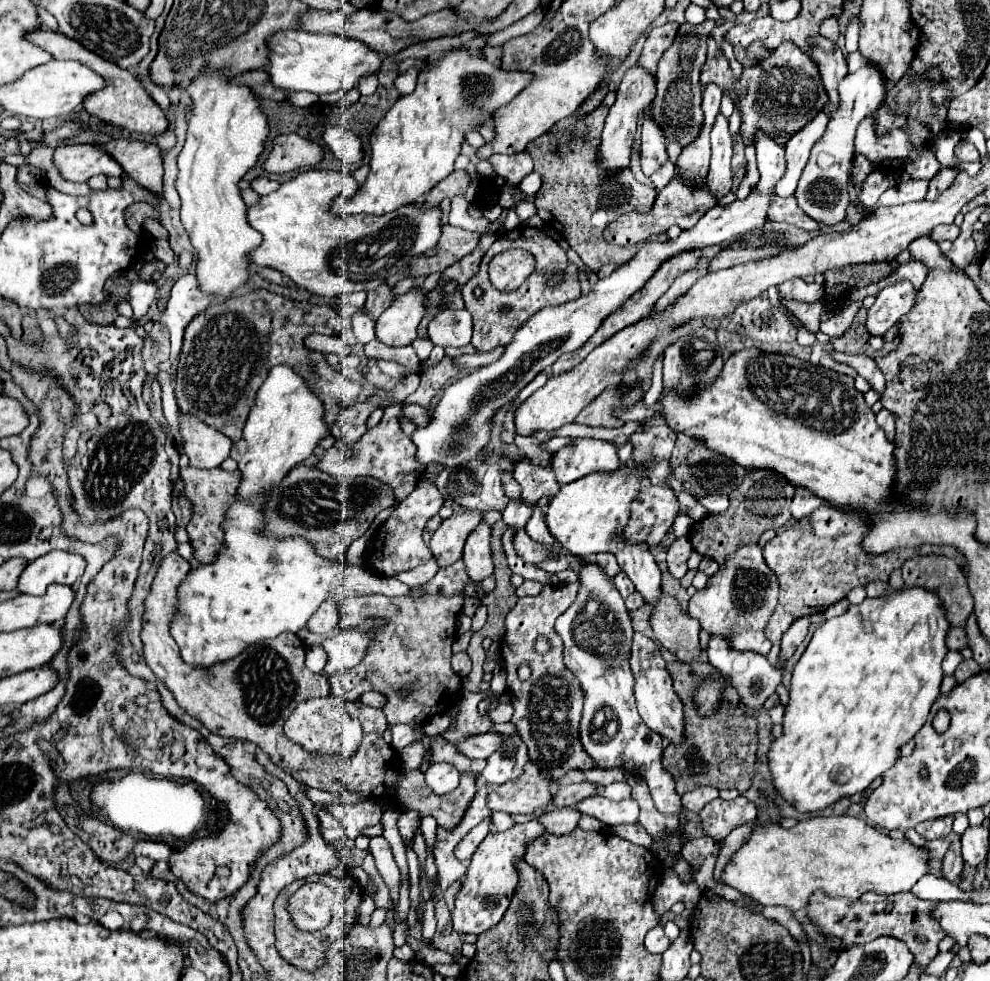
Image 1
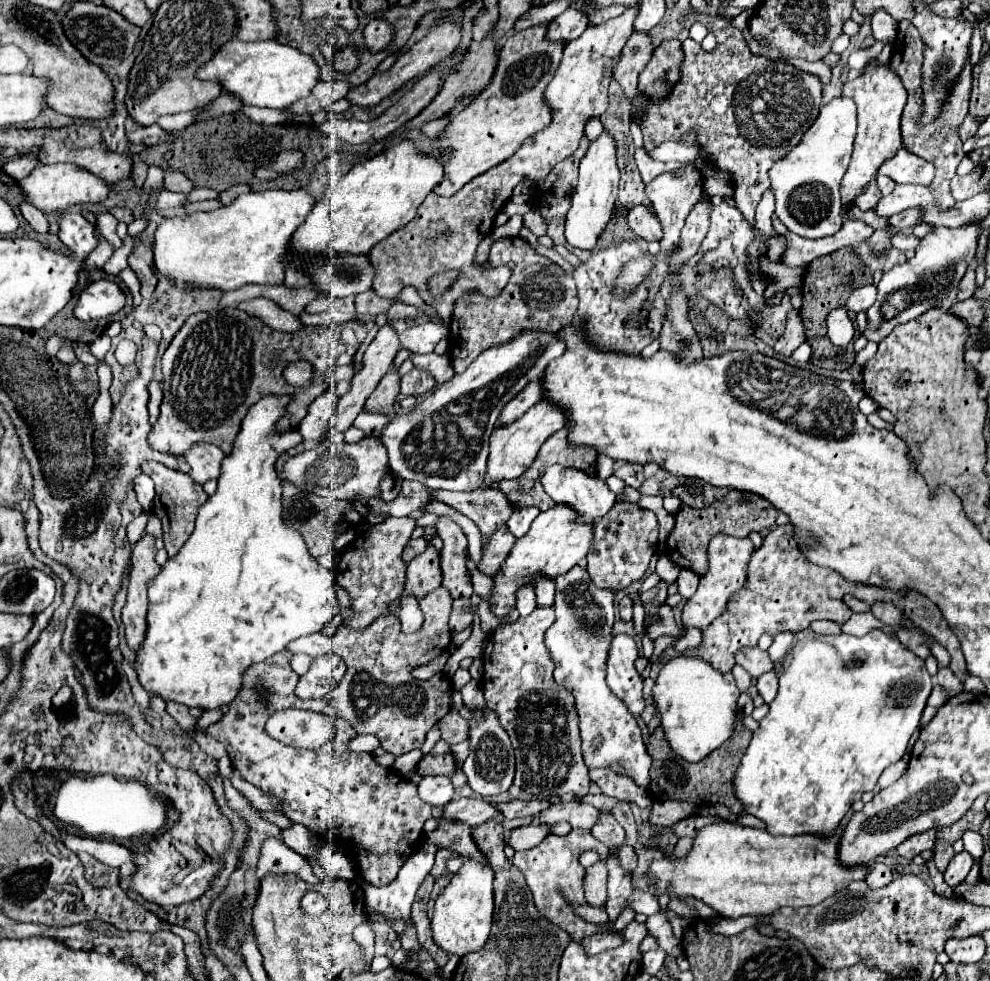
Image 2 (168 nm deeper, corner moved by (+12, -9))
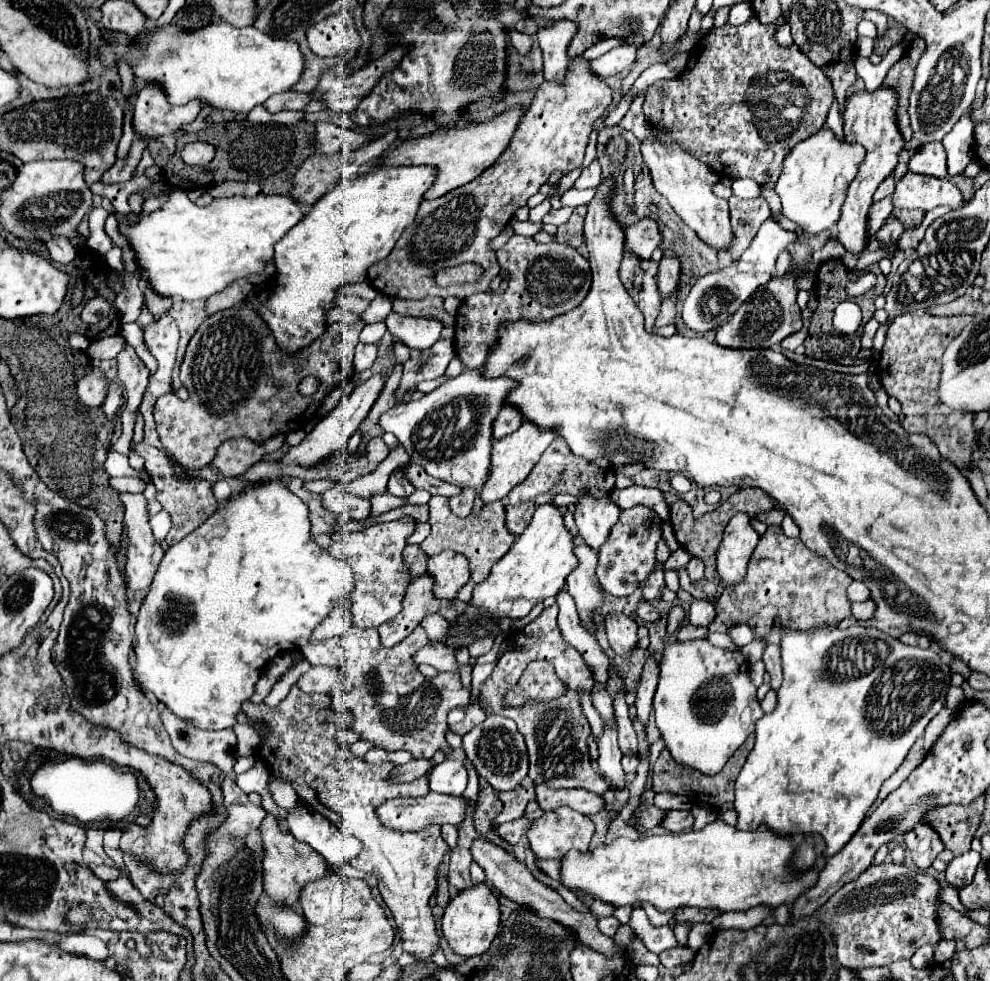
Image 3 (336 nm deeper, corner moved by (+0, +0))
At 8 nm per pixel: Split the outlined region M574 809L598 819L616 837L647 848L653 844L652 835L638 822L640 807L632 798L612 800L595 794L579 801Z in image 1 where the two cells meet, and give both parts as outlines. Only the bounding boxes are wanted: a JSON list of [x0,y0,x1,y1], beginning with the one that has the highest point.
[[575,794,640,827],[608,823,653,848]]

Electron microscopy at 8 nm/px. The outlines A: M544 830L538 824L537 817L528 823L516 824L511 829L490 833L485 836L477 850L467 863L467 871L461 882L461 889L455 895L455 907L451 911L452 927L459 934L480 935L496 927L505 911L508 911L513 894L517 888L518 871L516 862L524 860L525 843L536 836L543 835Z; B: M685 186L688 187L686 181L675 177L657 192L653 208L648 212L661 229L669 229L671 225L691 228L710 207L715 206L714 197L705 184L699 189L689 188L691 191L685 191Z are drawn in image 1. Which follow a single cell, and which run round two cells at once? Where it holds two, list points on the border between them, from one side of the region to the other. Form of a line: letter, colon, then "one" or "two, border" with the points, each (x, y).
A: one
B: one

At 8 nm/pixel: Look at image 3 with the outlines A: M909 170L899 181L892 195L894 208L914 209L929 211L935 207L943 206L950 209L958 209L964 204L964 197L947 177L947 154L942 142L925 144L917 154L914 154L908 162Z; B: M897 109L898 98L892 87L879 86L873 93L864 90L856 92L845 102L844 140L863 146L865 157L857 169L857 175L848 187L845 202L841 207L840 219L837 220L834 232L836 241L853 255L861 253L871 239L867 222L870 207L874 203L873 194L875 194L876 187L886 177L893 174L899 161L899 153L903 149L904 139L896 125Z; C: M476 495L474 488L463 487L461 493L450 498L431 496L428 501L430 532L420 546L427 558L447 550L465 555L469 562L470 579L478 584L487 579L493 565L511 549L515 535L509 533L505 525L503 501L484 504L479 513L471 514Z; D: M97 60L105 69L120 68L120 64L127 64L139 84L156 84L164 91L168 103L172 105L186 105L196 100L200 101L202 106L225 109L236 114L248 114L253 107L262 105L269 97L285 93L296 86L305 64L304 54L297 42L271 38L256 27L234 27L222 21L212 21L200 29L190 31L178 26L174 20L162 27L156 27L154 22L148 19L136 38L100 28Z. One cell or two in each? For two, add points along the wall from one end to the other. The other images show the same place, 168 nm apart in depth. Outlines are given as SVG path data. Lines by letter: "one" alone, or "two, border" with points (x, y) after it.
A: two, border (908, 171), (927, 174), (946, 177)
B: one
C: two, border (450, 498), (449, 508), (455, 514), (461, 517), (470, 514)
D: one

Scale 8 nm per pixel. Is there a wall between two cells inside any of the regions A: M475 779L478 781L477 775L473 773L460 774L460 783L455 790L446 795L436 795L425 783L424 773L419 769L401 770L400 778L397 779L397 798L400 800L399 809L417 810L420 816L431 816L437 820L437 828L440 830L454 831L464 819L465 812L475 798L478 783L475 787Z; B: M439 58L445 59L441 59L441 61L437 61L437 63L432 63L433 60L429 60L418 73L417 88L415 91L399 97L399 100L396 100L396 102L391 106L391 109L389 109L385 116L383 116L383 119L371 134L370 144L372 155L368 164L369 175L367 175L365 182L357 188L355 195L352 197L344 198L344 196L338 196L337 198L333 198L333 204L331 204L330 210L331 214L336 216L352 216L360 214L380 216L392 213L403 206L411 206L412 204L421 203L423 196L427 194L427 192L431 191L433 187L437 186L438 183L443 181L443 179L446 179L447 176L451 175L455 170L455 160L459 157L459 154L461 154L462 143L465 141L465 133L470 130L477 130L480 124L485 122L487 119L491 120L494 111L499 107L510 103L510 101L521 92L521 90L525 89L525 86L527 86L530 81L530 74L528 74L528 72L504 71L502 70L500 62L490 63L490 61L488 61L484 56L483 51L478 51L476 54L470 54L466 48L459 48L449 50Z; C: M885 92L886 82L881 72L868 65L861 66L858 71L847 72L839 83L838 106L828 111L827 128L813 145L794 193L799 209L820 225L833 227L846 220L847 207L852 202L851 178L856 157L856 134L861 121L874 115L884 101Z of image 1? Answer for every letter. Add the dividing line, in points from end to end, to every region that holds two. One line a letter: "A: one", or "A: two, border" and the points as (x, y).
A: one
B: one
C: one

